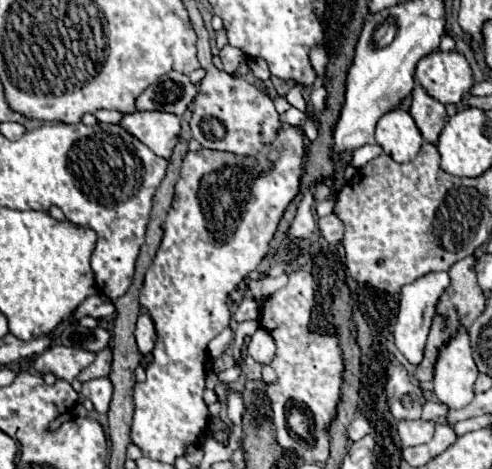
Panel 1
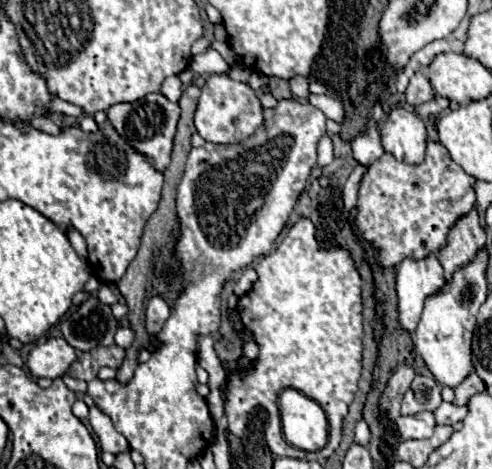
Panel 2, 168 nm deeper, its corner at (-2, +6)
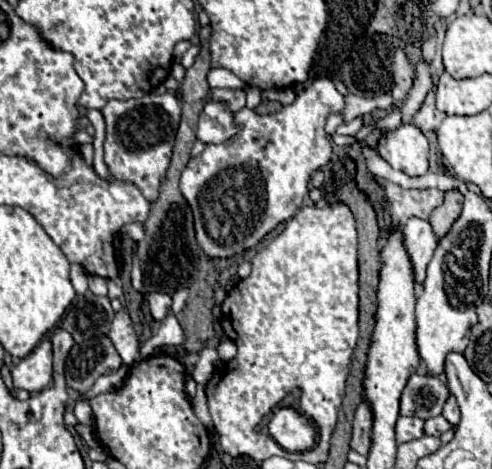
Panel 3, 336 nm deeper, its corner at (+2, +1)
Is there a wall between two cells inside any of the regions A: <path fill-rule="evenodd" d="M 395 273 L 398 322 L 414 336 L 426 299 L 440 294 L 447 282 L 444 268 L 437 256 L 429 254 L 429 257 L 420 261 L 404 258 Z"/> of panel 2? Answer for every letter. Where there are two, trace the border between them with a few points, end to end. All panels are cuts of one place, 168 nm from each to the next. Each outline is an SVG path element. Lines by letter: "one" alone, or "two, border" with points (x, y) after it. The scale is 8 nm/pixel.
A: one

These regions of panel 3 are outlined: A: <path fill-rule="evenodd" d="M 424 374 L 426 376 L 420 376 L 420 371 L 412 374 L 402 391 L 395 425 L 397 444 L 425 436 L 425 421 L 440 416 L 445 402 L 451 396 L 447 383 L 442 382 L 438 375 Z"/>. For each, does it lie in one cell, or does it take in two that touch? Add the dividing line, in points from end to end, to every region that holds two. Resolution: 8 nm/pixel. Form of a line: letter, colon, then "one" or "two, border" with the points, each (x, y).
A: two, border (399, 416), (420, 417), (424, 421)

